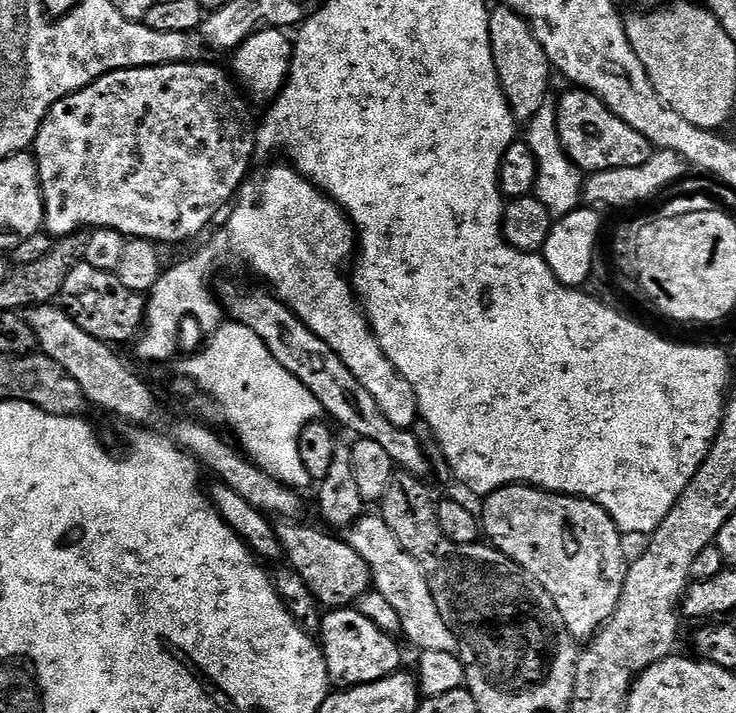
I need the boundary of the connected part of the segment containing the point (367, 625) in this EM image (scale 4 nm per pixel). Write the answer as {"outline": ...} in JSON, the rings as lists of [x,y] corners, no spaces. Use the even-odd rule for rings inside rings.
{"outline":[[[356,606],[325,611],[320,618],[318,643],[324,654],[329,685],[333,689],[343,690],[378,682],[401,671],[400,648],[396,640],[395,635],[383,632],[365,614],[360,613]]]}

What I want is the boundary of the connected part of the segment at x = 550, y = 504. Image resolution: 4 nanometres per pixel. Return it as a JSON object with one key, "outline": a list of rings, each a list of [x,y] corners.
{"outline":[[[508,484],[504,488],[494,490],[489,496],[483,497],[482,504],[484,504],[482,532],[487,543],[491,544],[493,548],[497,548],[502,554],[506,554],[518,566],[522,566],[522,570],[529,572],[543,586],[546,594],[550,594],[550,598],[554,598],[554,606],[558,606],[558,614],[562,614],[562,622],[569,634],[572,635],[573,640],[577,642],[591,640],[614,614],[614,610],[618,606],[618,598],[622,594],[622,586],[626,582],[630,563],[629,557],[624,557],[624,544],[620,541],[623,540],[622,533],[616,529],[616,524],[610,518],[610,514],[606,510],[602,510],[602,506],[589,500],[583,500],[581,496],[564,496],[560,492],[544,492],[540,488],[533,488],[531,484]]]}

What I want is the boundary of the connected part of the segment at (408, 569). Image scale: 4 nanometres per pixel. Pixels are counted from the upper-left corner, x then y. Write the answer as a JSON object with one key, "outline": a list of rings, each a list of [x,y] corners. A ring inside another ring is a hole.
{"outline":[[[379,514],[361,516],[347,529],[346,539],[349,546],[362,554],[362,562],[370,566],[375,591],[380,592],[398,614],[402,636],[410,643],[417,644],[417,649],[420,650],[455,653],[458,648],[456,636],[450,626],[442,622],[442,614],[438,614],[438,602],[434,602],[434,594],[430,594],[430,586],[426,582],[426,574],[422,574],[422,566],[418,566],[411,552],[402,550],[398,538],[394,538],[384,519]]]}

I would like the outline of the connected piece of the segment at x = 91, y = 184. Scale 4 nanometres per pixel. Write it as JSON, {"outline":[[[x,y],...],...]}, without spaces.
{"outline":[[[208,63],[159,64],[149,68],[123,68],[117,72],[107,72],[82,90],[62,98],[49,110],[38,130],[34,145],[36,169],[44,195],[43,231],[53,238],[59,238],[73,235],[79,229],[76,228],[79,224],[88,224],[89,229],[118,230],[125,238],[151,240],[157,245],[165,246],[164,244],[180,244],[183,240],[194,239],[220,211],[223,213],[229,207],[230,201],[239,193],[240,185],[249,179],[248,167],[252,164],[252,156],[257,155],[257,125],[254,120],[252,124],[252,112],[248,109],[247,102],[240,100],[236,93],[237,85],[230,79],[229,73],[226,74],[222,69]]]}

